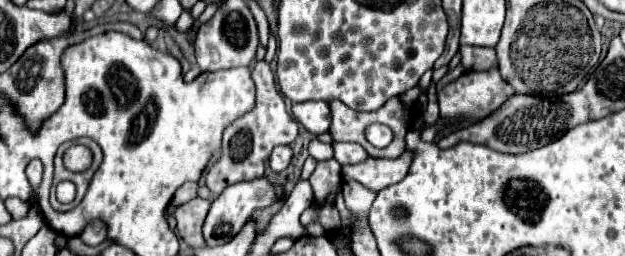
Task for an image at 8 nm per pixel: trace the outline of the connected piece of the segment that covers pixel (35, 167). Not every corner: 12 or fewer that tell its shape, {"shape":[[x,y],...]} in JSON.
{"shape":[[38,159],[30,161],[26,175],[32,188],[42,181],[43,164]]}

